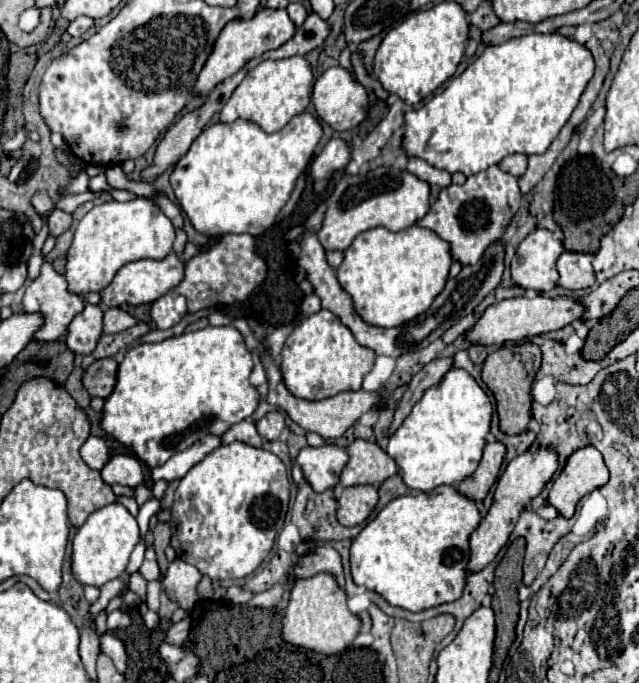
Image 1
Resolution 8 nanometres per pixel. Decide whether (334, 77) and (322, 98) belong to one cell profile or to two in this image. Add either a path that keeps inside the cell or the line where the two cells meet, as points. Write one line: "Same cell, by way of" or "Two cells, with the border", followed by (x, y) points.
Same cell, by way of (331, 92)

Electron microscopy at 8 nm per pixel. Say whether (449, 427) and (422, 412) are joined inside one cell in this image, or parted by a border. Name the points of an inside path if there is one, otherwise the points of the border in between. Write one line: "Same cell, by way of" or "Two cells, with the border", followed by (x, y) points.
Same cell, by way of (439, 410)

